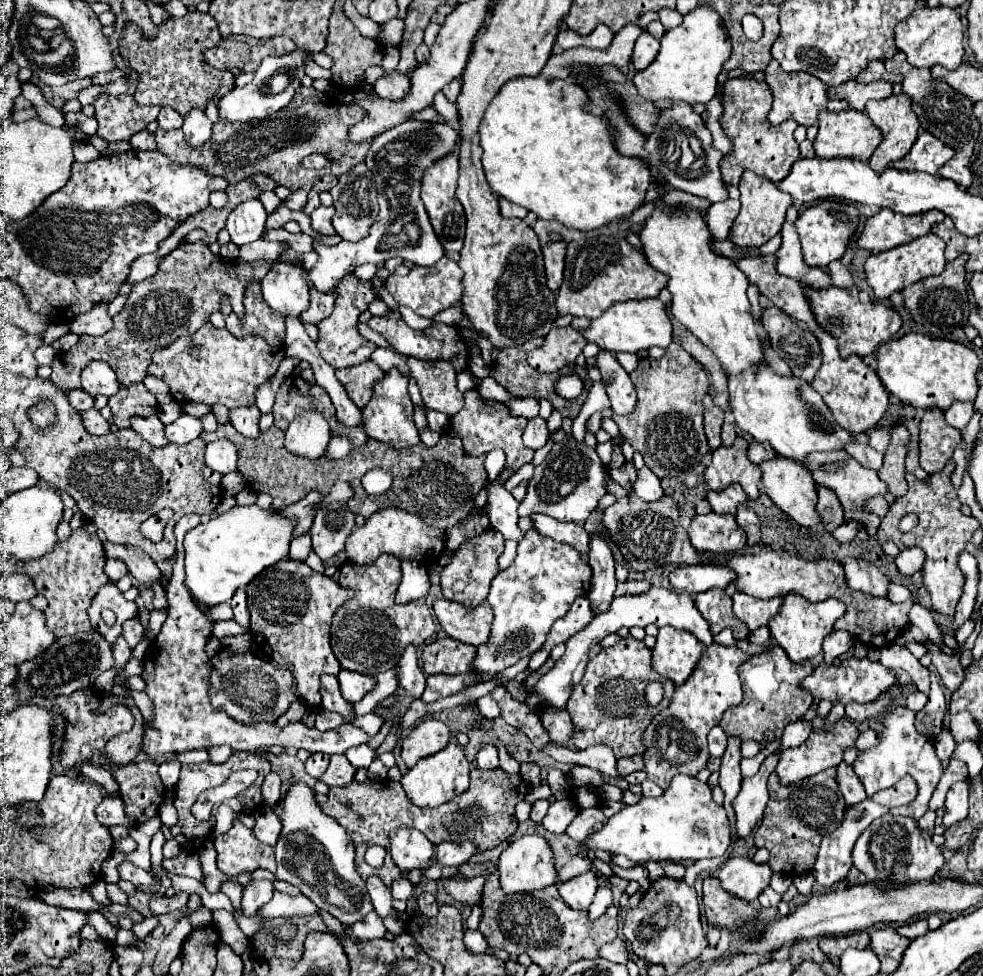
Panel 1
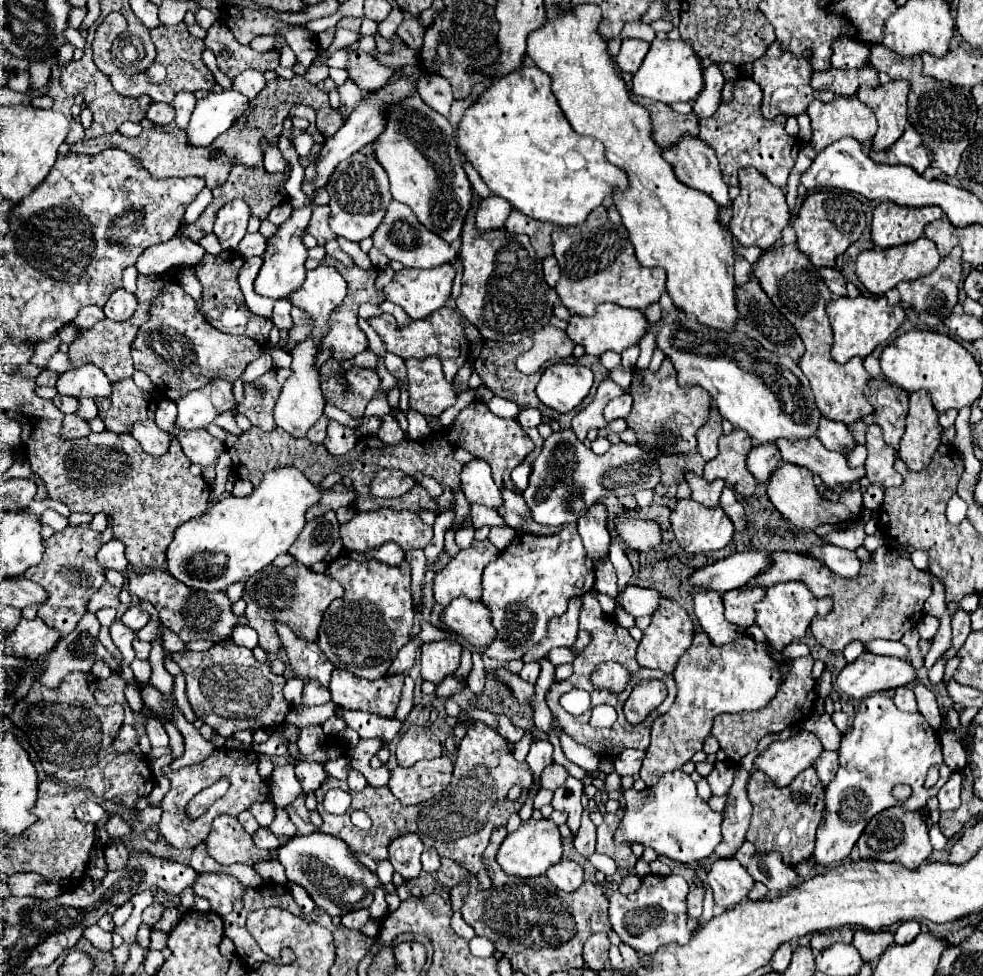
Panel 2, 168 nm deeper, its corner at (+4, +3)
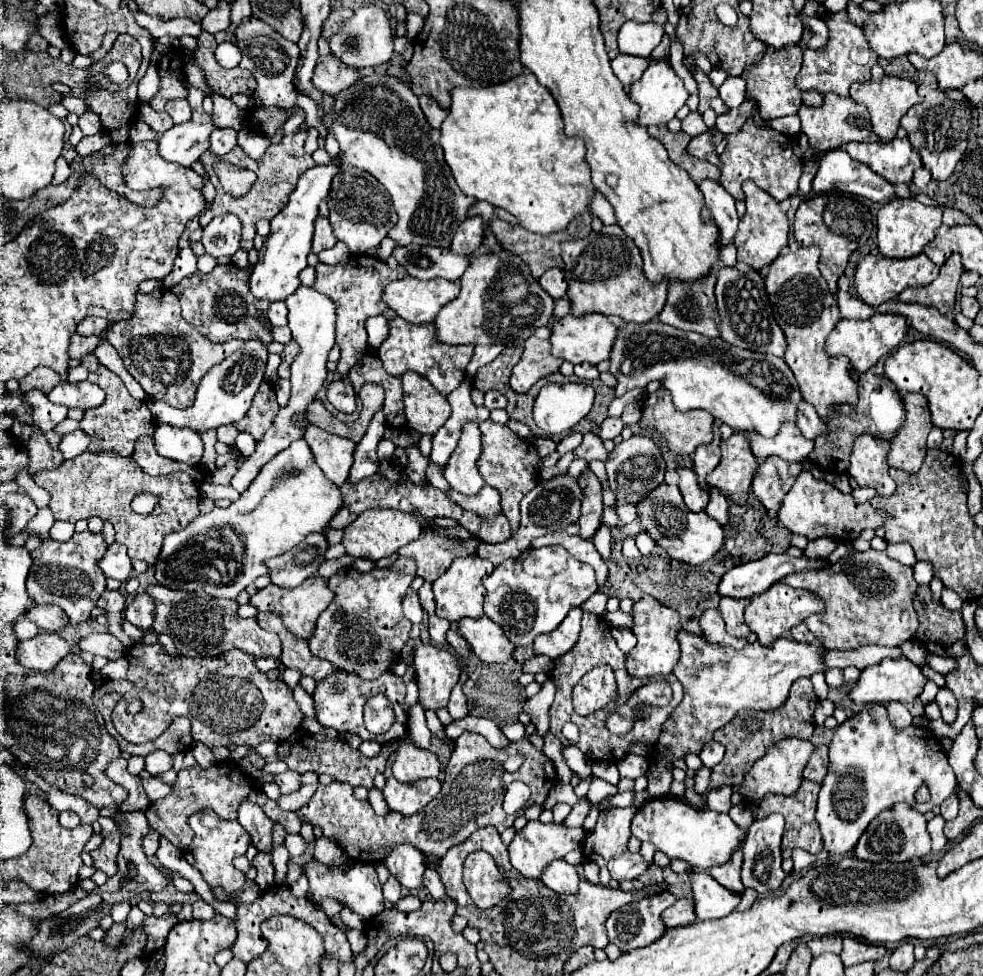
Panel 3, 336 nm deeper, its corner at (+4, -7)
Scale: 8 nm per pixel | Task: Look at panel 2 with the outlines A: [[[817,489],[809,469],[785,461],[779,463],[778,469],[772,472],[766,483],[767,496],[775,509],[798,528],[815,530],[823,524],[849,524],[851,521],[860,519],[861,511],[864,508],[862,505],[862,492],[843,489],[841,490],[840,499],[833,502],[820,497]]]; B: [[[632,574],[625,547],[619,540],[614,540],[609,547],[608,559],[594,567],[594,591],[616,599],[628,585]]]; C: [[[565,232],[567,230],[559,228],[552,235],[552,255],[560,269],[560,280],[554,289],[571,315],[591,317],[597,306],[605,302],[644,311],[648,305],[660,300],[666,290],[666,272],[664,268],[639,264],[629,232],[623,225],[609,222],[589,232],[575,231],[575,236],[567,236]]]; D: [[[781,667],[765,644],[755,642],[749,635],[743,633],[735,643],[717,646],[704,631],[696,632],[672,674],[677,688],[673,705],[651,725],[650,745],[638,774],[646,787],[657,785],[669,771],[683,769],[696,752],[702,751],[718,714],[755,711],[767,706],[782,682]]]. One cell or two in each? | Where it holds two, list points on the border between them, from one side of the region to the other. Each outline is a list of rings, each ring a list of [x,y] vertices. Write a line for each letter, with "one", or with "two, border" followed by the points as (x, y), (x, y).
A: one
B: two, border (607, 559), (614, 569), (620, 592)
C: one
D: one

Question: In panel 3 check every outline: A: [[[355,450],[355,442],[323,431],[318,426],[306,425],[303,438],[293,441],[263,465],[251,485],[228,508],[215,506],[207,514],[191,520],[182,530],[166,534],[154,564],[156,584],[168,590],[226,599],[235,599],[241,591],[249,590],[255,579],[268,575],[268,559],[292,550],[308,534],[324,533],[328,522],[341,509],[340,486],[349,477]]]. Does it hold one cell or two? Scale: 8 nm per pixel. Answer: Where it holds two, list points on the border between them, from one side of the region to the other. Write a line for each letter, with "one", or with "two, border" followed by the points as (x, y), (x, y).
A: two, border (304, 438), (316, 465), (339, 486)

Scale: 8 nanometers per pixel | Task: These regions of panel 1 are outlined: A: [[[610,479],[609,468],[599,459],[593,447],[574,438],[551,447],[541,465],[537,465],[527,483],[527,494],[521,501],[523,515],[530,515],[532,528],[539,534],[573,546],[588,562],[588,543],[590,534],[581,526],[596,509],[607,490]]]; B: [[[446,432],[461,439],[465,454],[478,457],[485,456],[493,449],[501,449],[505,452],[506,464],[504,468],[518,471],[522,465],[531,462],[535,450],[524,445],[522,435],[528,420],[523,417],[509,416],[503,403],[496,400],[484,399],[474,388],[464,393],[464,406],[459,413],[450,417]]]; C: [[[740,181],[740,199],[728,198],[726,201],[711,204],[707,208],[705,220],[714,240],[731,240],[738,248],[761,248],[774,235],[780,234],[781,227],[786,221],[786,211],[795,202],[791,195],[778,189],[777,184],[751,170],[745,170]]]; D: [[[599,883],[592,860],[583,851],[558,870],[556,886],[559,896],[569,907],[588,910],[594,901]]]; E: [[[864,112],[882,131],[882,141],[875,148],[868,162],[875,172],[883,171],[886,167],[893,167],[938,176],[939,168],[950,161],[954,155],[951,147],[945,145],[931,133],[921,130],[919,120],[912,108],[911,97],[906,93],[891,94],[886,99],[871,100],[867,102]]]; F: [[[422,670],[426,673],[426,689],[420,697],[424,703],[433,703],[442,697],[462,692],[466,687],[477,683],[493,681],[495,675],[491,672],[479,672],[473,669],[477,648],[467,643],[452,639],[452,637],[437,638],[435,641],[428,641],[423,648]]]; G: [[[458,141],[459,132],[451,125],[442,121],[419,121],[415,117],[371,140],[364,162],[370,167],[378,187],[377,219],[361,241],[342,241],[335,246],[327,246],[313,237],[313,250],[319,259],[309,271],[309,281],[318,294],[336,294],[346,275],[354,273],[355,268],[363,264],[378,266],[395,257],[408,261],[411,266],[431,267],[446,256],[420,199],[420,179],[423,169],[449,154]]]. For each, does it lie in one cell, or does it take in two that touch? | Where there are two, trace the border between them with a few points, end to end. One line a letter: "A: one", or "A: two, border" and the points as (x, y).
A: two, border (530, 515), (533, 512), (539, 512), (548, 514), (560, 521), (580, 523)
B: one
C: two, border (739, 199), (739, 211), (730, 226), (730, 239)
D: two, border (592, 869), (576, 874), (556, 884)
E: two, border (921, 130), (910, 149), (901, 157), (892, 161), (889, 164), (890, 166)
F: two, border (472, 669), (458, 674), (437, 673), (426, 676)
G: one

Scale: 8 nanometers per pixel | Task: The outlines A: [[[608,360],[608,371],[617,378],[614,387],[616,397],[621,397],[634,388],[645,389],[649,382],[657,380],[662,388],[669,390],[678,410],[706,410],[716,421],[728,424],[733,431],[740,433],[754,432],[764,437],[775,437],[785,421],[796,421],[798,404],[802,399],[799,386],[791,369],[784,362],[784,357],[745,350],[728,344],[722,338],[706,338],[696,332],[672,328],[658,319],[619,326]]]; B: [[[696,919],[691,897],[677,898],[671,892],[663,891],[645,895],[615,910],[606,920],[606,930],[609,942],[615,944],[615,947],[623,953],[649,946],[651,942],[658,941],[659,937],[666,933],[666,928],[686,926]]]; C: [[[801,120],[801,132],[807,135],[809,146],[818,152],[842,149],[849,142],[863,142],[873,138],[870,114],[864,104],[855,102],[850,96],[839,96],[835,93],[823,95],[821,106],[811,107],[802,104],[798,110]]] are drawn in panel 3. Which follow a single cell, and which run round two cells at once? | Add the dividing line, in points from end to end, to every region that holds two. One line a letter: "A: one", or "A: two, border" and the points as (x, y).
A: one
B: two, border (678, 898), (661, 912), (662, 922), (666, 927)
C: one

